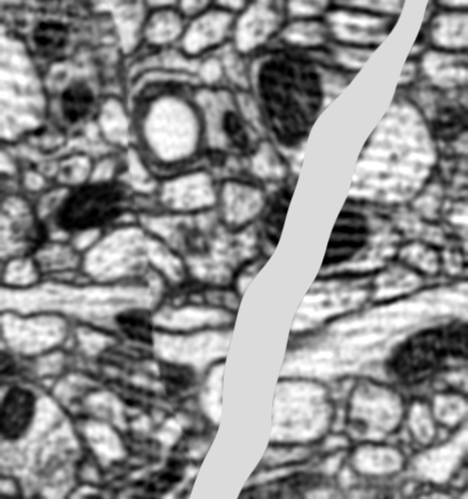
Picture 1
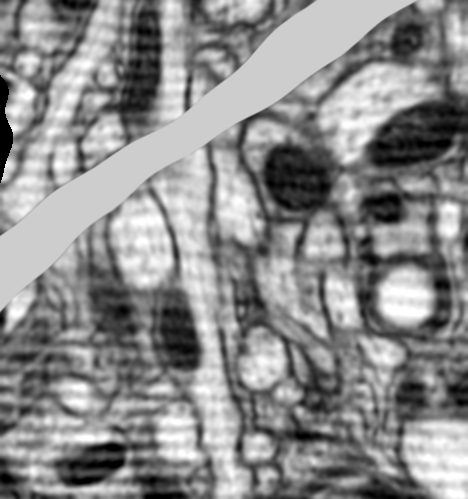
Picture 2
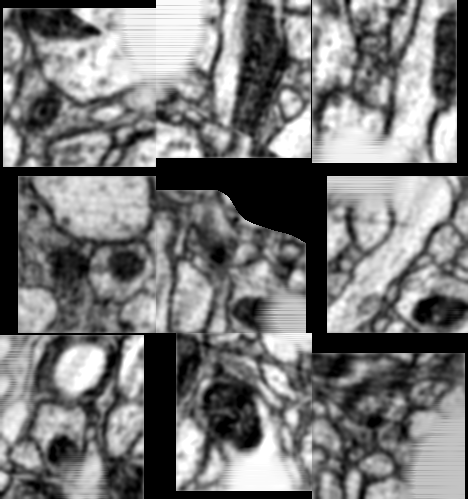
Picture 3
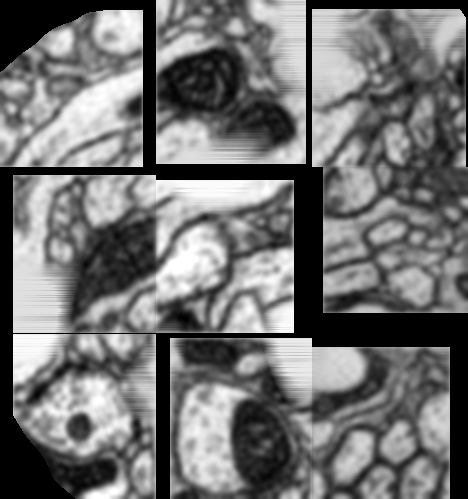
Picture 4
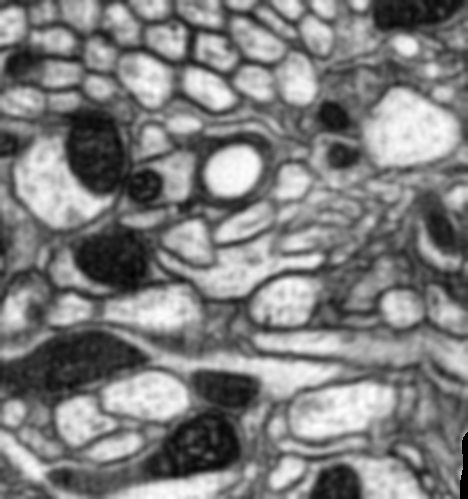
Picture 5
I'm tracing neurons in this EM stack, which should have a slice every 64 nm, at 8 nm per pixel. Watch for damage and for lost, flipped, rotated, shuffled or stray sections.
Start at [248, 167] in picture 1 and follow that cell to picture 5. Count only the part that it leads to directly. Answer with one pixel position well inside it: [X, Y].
[151, 219]

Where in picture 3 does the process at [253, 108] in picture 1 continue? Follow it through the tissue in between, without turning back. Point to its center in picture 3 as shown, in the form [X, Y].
[26, 454]

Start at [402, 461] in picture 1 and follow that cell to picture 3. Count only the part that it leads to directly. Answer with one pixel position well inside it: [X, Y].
[372, 215]

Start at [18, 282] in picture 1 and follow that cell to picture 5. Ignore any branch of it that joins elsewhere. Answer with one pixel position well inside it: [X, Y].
[405, 307]

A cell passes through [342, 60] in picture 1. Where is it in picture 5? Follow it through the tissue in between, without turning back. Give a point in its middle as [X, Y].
[68, 102]

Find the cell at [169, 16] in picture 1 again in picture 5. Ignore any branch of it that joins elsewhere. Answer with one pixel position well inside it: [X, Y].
[256, 81]

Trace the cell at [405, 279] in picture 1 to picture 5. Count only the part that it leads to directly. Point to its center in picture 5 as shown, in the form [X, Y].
[68, 310]

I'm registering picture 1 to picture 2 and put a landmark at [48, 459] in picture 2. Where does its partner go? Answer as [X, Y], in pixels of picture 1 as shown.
[30, 456]

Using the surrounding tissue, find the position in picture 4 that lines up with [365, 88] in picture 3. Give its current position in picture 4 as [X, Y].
[228, 244]

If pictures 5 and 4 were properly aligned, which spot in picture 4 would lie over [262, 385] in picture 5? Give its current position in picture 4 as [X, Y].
[292, 120]

